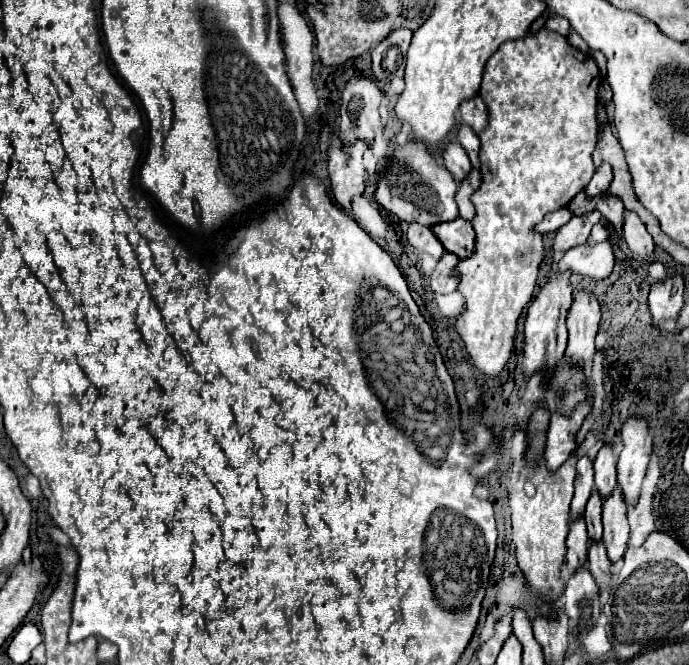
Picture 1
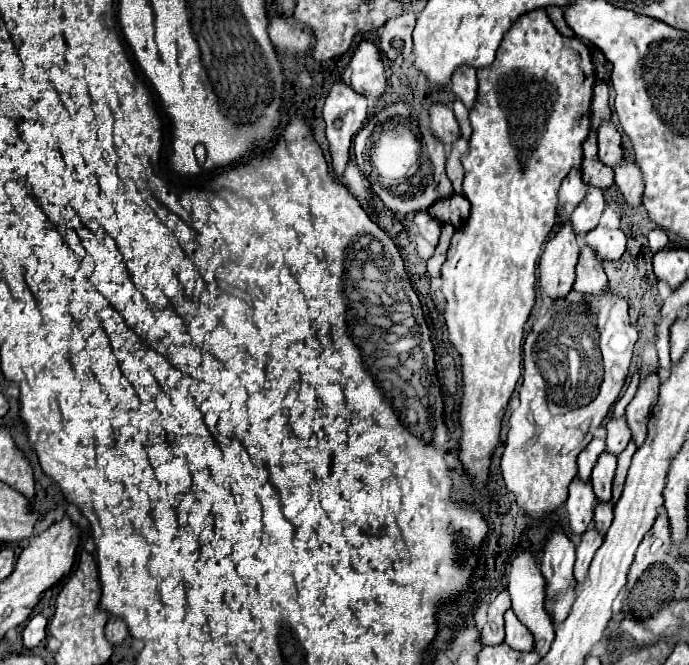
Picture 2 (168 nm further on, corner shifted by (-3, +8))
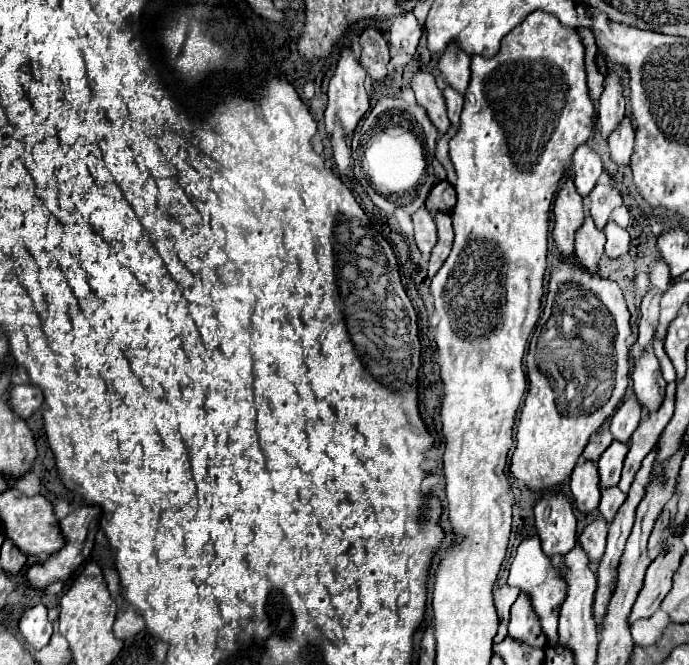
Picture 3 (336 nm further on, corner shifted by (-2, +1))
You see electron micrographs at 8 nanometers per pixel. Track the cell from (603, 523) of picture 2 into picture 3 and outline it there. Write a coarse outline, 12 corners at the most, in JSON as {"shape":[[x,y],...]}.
{"shape":[[619,487],[601,491],[599,511],[611,523],[627,495]]}

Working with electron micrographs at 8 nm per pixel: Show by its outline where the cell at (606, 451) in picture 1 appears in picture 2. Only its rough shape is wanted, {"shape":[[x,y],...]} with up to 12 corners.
{"shape":[[626,420],[606,424],[606,452],[620,456],[630,442]]}

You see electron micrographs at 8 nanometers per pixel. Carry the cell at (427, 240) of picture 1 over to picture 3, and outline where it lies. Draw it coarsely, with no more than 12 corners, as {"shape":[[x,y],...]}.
{"shape":[[421,207],[413,213],[415,241],[421,253],[437,243],[433,213]]}

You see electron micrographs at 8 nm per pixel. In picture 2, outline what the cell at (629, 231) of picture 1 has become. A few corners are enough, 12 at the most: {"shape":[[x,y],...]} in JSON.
{"shape":[[628,150],[616,166],[616,188],[628,208],[640,208],[644,184]]}

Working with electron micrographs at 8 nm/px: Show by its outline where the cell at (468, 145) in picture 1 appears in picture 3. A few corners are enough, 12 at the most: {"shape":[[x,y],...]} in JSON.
{"shape":[[453,87],[443,91],[449,121],[459,129],[463,95]]}

